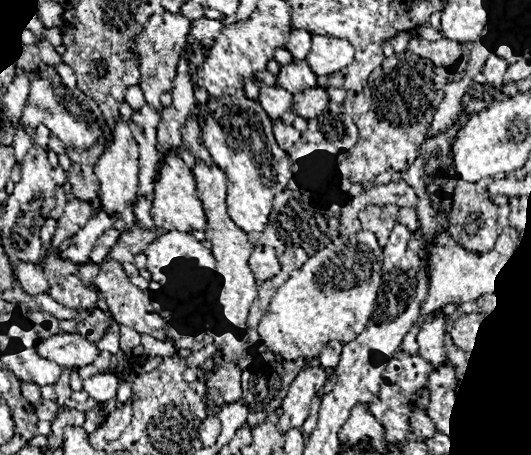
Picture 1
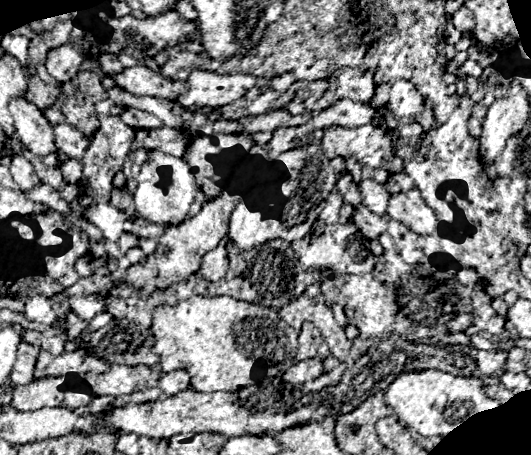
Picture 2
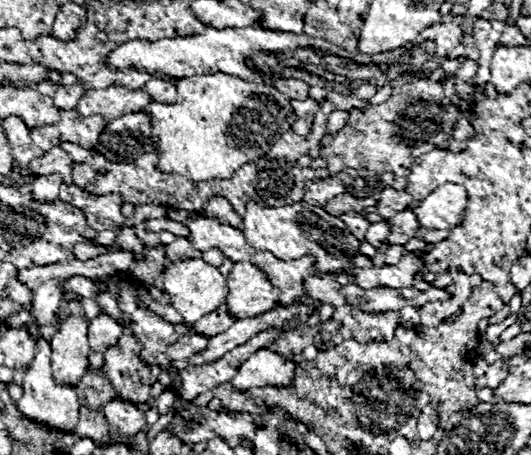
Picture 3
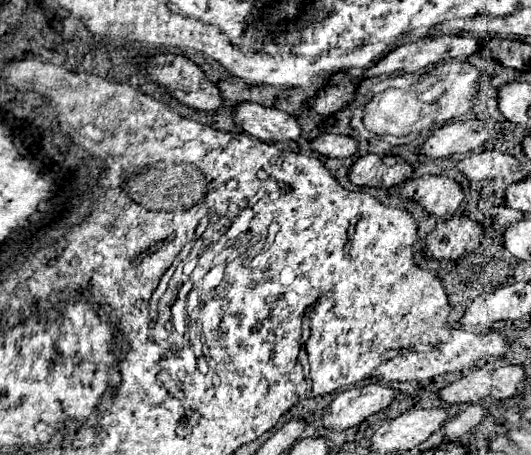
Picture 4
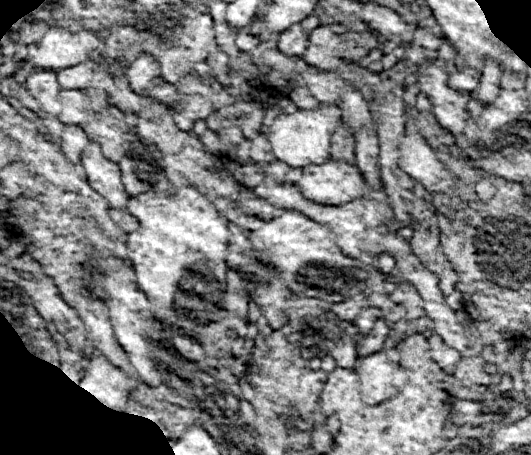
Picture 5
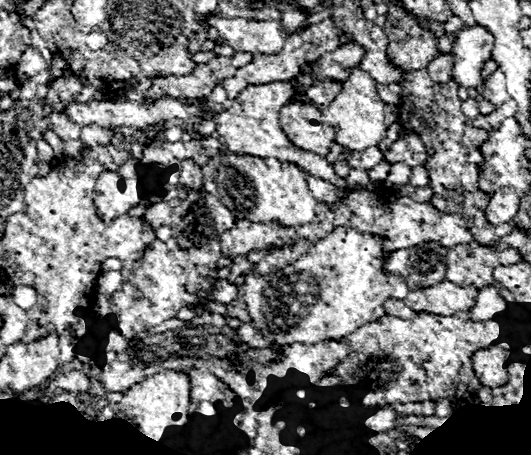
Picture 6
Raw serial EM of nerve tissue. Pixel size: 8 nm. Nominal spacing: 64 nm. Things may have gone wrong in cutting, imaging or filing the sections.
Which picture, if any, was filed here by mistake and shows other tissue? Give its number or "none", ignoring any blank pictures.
4

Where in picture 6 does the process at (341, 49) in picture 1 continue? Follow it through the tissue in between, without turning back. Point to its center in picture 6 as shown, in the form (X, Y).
(113, 197)

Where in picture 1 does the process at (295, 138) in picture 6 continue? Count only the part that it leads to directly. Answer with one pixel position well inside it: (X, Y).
(176, 208)

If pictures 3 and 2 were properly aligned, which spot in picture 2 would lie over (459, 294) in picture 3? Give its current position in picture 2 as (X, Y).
(421, 114)

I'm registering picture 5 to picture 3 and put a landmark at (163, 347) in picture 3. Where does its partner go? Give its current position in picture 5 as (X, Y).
(337, 83)

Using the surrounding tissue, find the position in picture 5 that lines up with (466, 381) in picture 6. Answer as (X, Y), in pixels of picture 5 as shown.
(26, 210)

